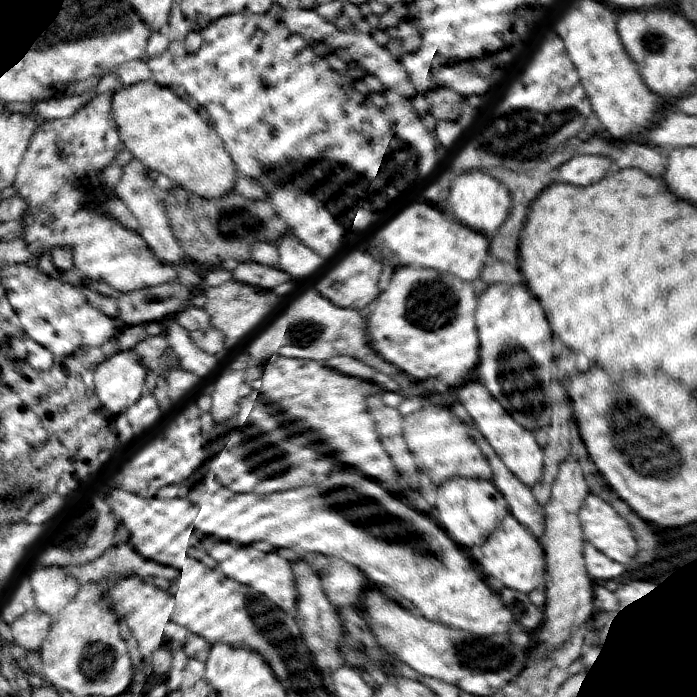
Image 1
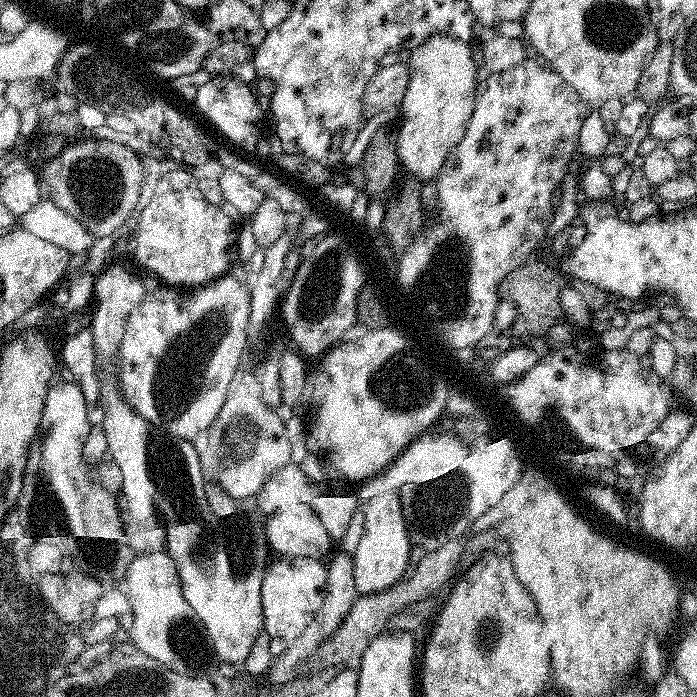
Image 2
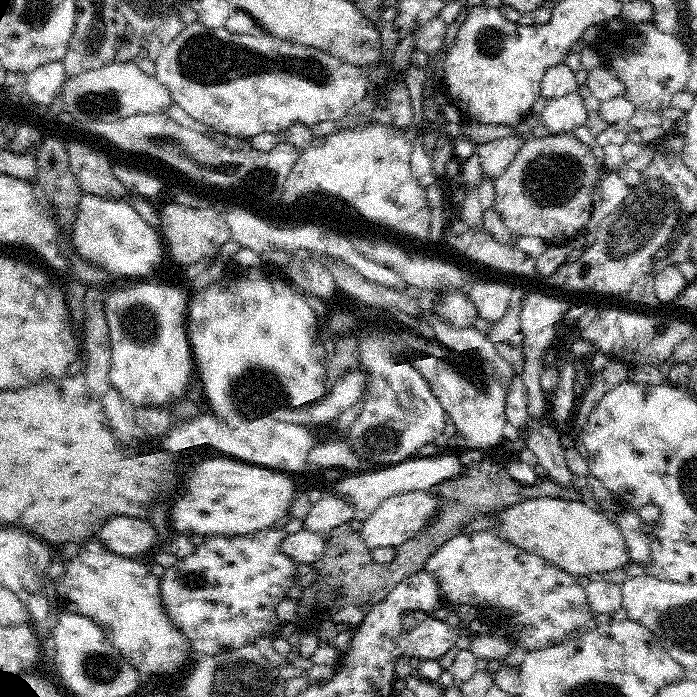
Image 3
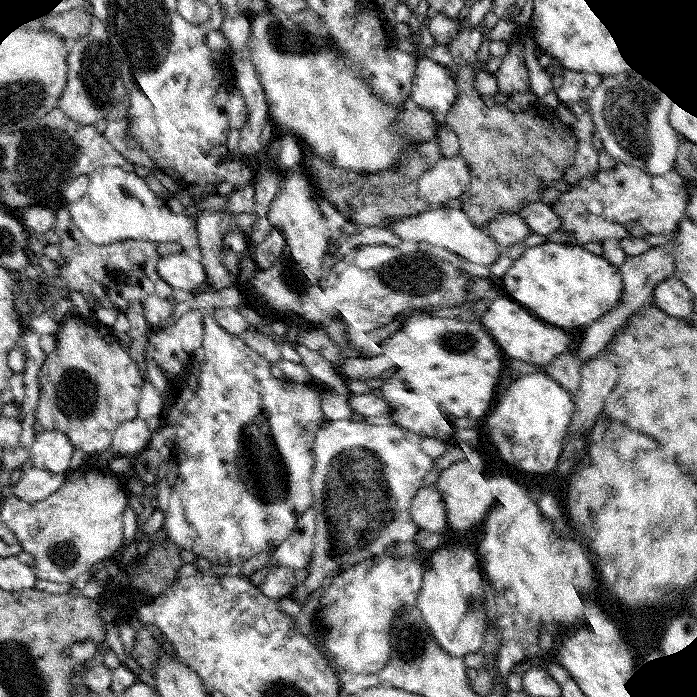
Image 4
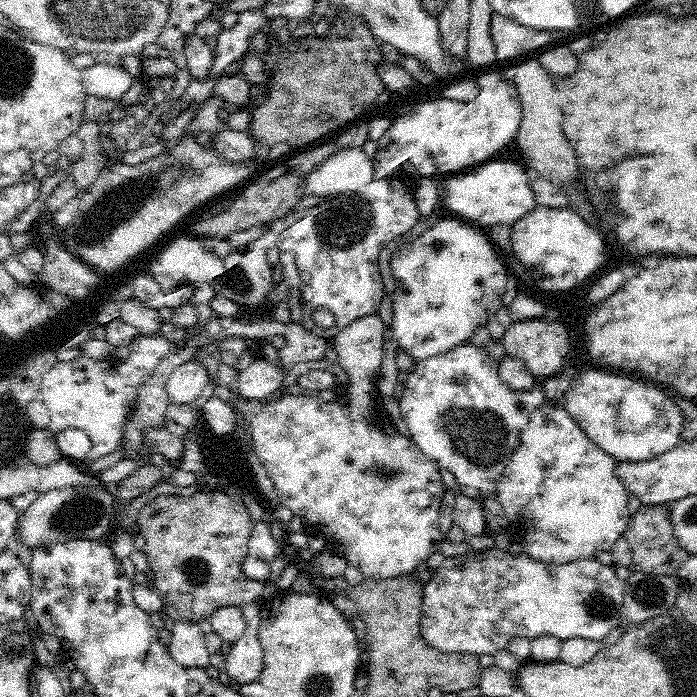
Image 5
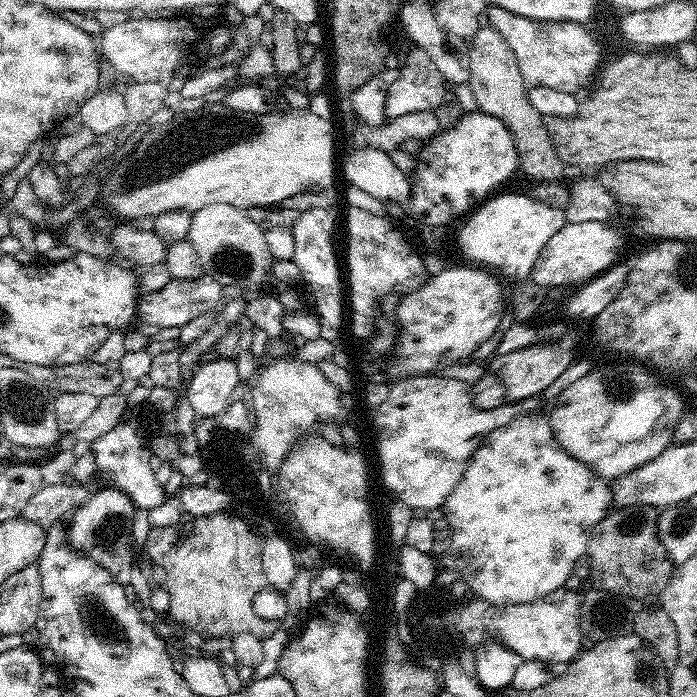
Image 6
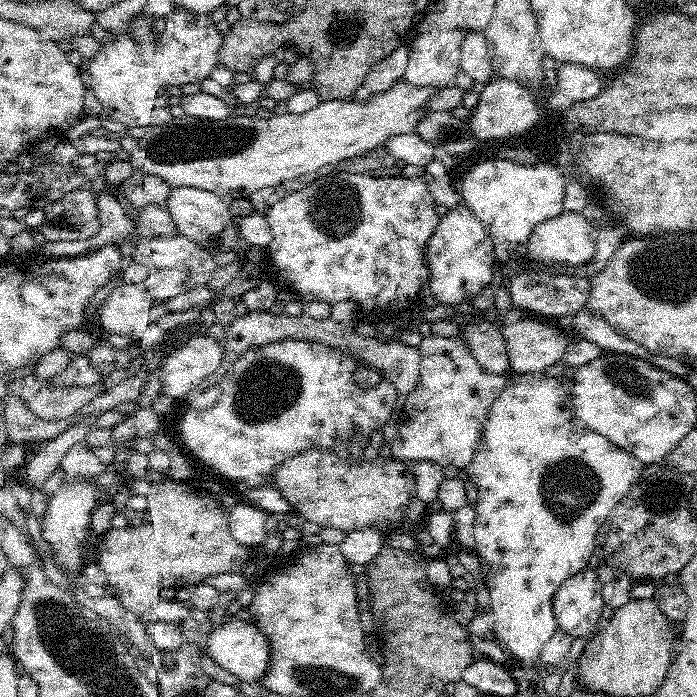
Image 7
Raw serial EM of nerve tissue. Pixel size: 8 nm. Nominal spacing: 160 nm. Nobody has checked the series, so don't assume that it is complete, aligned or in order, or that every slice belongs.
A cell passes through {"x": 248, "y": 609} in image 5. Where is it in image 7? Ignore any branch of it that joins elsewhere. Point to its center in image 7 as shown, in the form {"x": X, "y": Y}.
{"x": 237, "y": 645}

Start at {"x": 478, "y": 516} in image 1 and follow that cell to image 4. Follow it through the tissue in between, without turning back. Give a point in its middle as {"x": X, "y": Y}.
{"x": 427, "y": 511}

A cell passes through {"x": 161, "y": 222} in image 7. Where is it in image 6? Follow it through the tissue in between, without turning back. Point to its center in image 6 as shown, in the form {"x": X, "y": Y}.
{"x": 182, "y": 262}

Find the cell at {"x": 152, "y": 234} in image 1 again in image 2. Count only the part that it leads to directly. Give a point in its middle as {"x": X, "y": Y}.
{"x": 387, "y": 85}

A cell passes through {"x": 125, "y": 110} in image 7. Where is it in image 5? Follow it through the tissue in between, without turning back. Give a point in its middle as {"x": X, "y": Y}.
{"x": 107, "y": 82}

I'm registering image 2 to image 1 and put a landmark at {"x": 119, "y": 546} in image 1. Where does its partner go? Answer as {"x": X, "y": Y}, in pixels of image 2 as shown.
{"x": 91, "y": 253}

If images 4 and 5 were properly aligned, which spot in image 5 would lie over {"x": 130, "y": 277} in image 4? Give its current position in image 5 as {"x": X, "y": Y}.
{"x": 150, "y": 440}

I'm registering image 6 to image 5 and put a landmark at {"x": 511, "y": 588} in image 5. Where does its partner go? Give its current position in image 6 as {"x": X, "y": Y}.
{"x": 468, "y": 616}

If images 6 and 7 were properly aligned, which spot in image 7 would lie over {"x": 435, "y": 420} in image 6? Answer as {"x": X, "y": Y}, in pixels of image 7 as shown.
{"x": 457, "y": 387}

